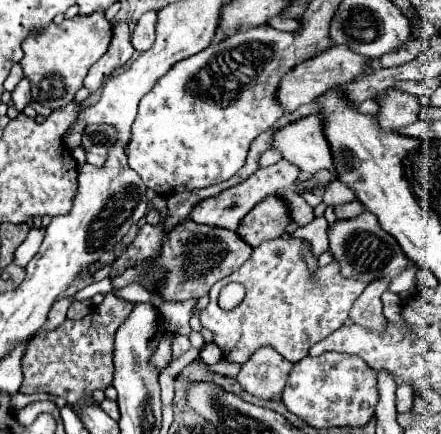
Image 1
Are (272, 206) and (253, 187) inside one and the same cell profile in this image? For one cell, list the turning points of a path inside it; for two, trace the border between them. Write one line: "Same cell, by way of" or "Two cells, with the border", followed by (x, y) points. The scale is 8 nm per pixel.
Two cells, with the border (236, 231), (244, 216), (258, 202), (261, 202), (269, 195), (275, 195)

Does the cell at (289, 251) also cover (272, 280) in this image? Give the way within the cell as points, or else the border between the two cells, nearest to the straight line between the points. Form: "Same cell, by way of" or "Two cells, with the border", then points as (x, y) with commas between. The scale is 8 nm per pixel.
Same cell, by way of (276, 272)

